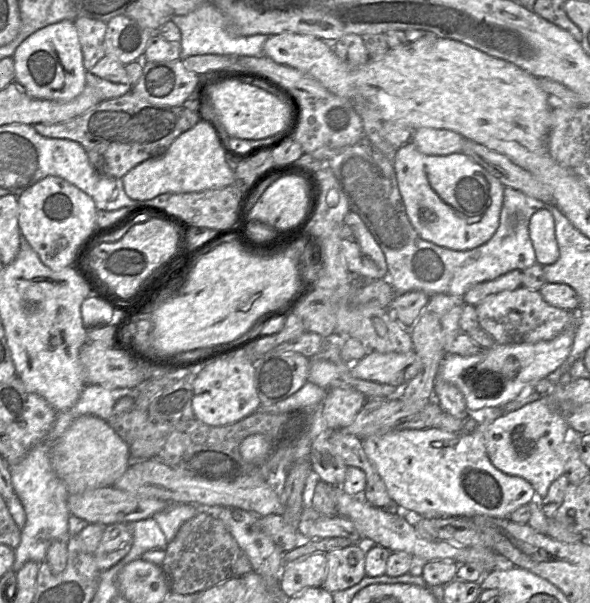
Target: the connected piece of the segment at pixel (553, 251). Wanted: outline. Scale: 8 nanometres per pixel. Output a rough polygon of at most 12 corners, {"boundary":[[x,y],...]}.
{"boundary":[[531,216],[529,235],[537,264],[557,261],[553,216]]}

